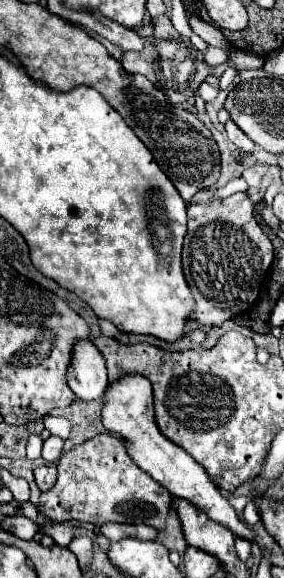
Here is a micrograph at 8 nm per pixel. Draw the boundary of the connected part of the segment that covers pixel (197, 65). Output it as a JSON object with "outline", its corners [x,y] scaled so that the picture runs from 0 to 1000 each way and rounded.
{"outline":[[[567,28],[539,38],[539,59],[518,62],[518,83],[504,90],[440,90],[426,111],[454,128],[518,131],[553,152],[567,152],[588,163],[588,173],[602,180],[658,176],[658,170],[680,170],[694,149],[708,149],[729,131],[778,131],[799,118],[799,111],[743,118],[715,104],[715,93],[658,66],[630,62],[630,55],[609,48],[588,28]]]}

